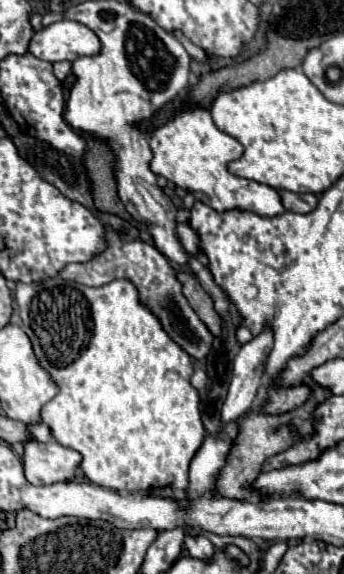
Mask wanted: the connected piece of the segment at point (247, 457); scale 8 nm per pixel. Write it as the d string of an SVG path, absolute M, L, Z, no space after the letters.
M312 389L310 391L310 397L304 405L284 413L284 415L268 415L268 413L262 413L262 409L250 409L246 415L242 415L238 419L238 437L234 439L230 451L228 451L228 457L226 457L226 465L222 467L220 475L218 475L218 481L216 481L216 487L212 491L214 497L228 497L228 499L242 499L242 501L250 501L252 499L252 485L254 481L258 479L260 475L260 467L262 463L266 461L266 457L278 453L278 451L284 451L286 447L290 447L296 439L296 433L292 433L288 429L290 423L294 423L298 427L298 433L302 437L310 435L312 433L312 409L322 403L324 399L328 399L328 391L322 391L322 389Z

